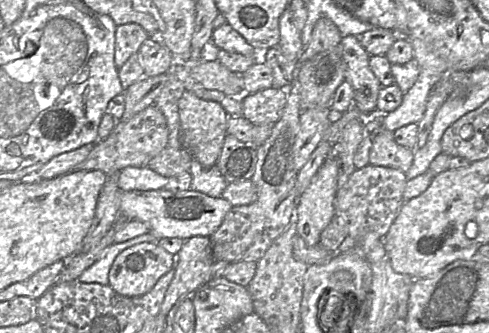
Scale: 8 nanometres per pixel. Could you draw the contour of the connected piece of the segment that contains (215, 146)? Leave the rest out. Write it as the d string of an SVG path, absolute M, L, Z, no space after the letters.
M185 91L180 97L178 113L182 146L204 168L213 167L220 156L224 138L227 135L226 128L229 115L219 103L200 99L189 91Z

